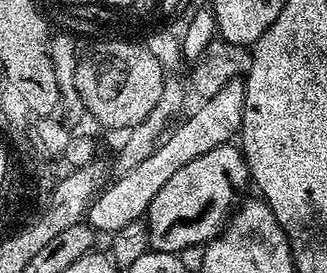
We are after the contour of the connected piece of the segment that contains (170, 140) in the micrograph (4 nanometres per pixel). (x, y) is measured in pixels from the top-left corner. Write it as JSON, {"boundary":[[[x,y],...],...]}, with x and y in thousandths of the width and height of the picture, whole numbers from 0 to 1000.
{"boundary":[[[719,286],[691,300],[691,315],[667,330],[667,344],[654,344],[636,366],[612,366],[602,385],[602,396],[563,443],[554,436],[480,524],[459,579],[422,593],[410,623],[352,648],[339,670],[306,692],[303,714],[281,736],[263,780],[263,813],[284,842],[306,857],[315,850],[339,857],[373,842],[373,828],[398,828],[398,813],[440,806],[471,711],[483,711],[483,696],[508,681],[520,637],[557,623],[569,593],[593,593],[593,579],[654,549],[654,535],[700,524],[731,487],[740,462],[740,418],[752,388],[746,293]]]}

